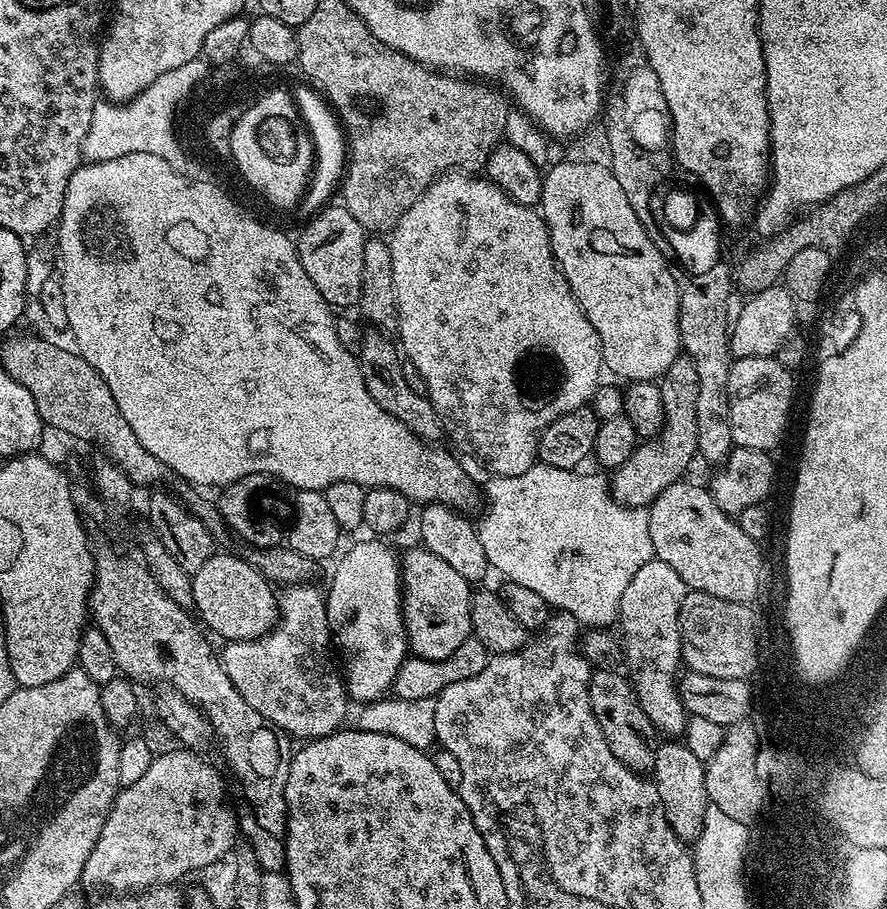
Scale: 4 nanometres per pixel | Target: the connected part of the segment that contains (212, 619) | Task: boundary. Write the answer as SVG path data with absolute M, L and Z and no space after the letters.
M214 554L192 576L192 603L195 611L200 611L199 619L203 627L209 633L217 632L221 636L221 641L231 642L233 640L256 640L264 636L274 627L278 619L278 596L274 591L273 585L257 568L252 568L243 558L243 555L220 556Z

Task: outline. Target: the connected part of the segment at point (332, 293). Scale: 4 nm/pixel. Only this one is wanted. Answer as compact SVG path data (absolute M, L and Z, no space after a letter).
M342 206L332 207L325 207L304 224L300 240L298 236L295 241L296 253L300 255L302 270L306 270L326 303L336 310L348 310L351 304L359 305L362 294L362 250L366 233L354 214Z

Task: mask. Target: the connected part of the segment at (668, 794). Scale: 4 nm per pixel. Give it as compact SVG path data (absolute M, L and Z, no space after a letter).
M664 743L657 747L650 776L658 790L658 798L662 798L662 810L666 810L666 822L670 822L674 834L678 834L678 838L685 842L695 842L704 825L706 810L710 807L704 773L706 764L684 743Z

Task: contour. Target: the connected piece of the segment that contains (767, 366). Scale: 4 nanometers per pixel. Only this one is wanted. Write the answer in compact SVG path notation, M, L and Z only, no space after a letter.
M771 356L733 359L728 383L732 443L737 448L768 452L780 444L788 428L788 411L792 408L792 376Z

